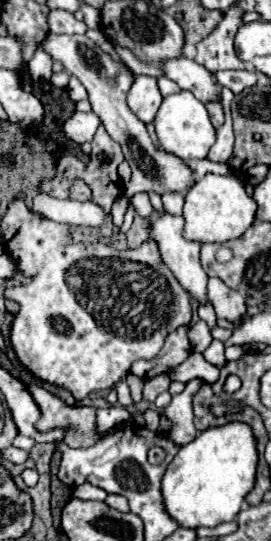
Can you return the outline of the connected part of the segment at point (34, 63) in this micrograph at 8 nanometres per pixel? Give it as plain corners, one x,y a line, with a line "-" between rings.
36,49
32,59
26,65
26,71
30,75
32,81
40,81
40,79
50,79
52,77
52,59
46,51

